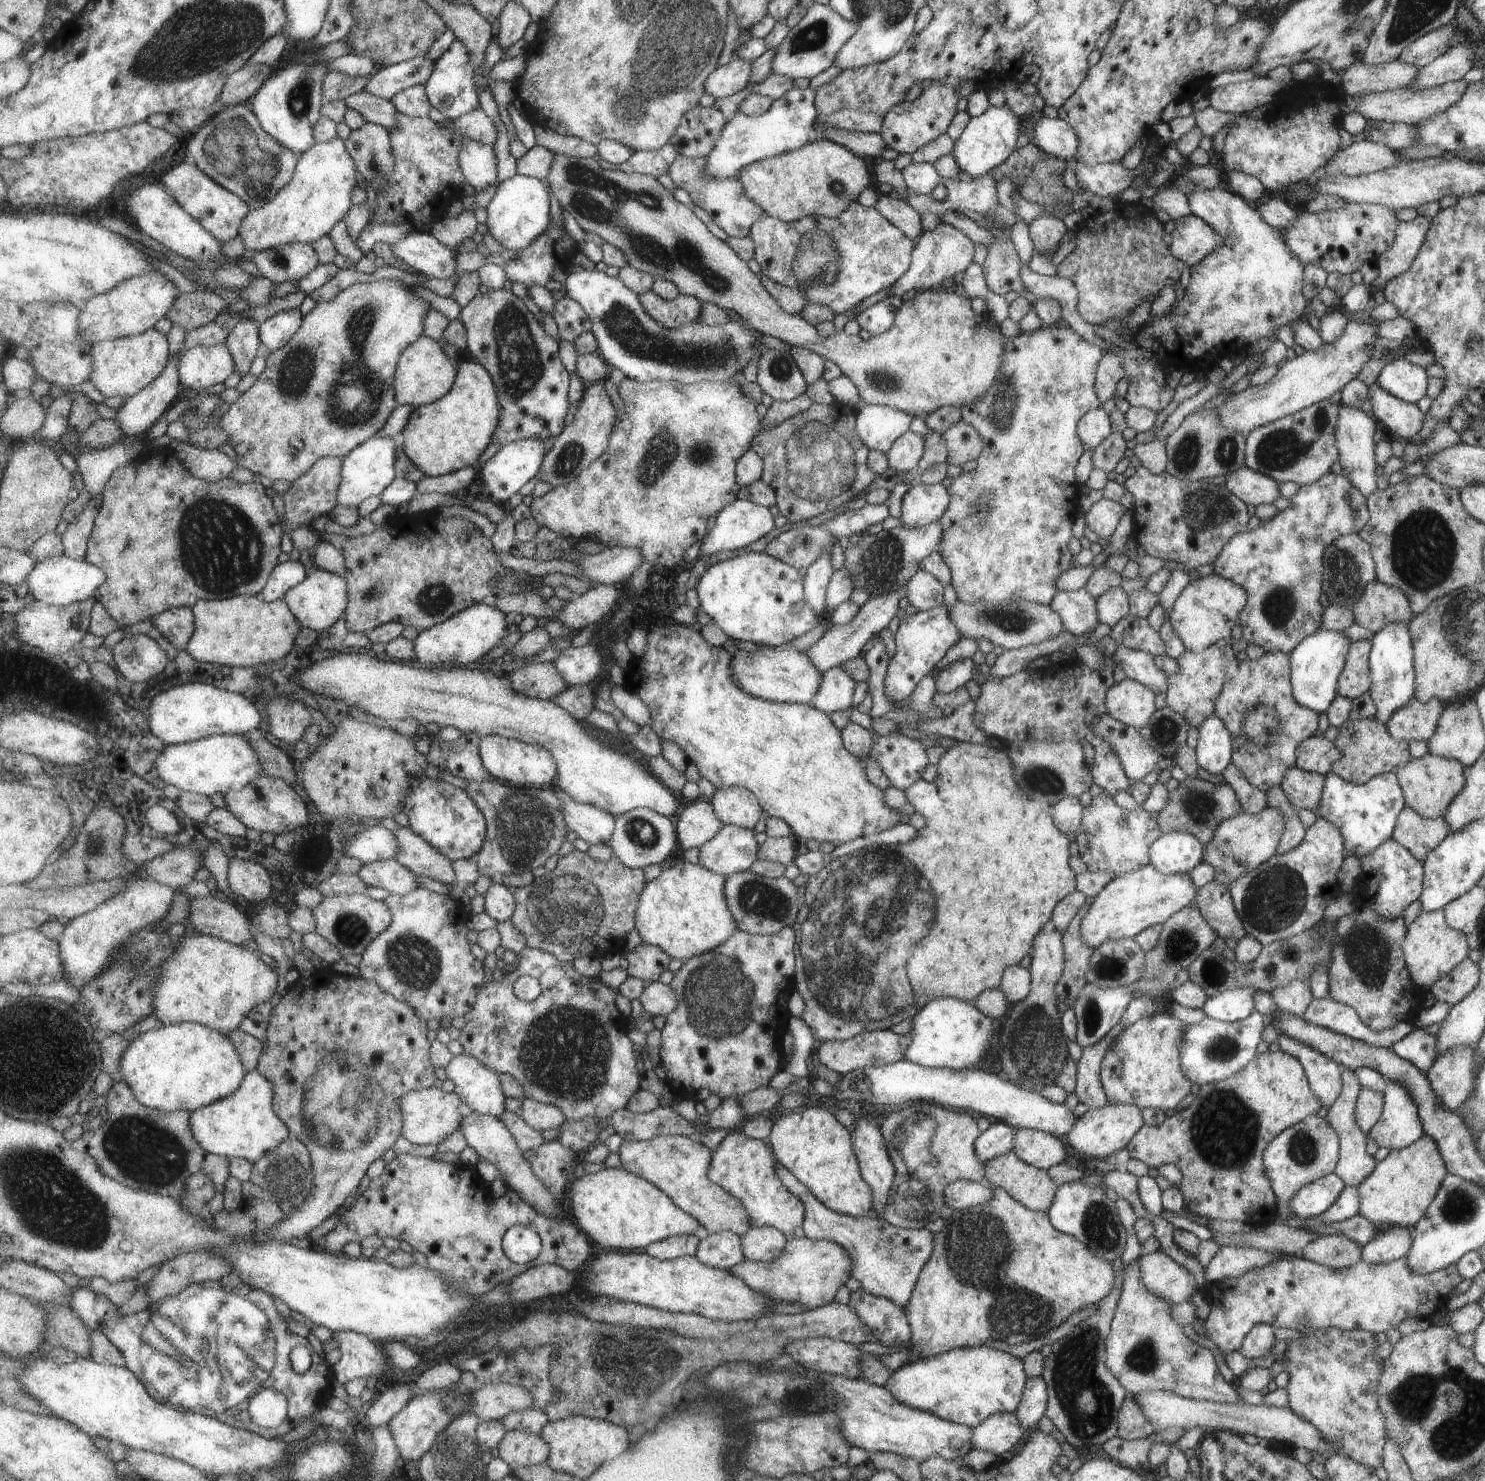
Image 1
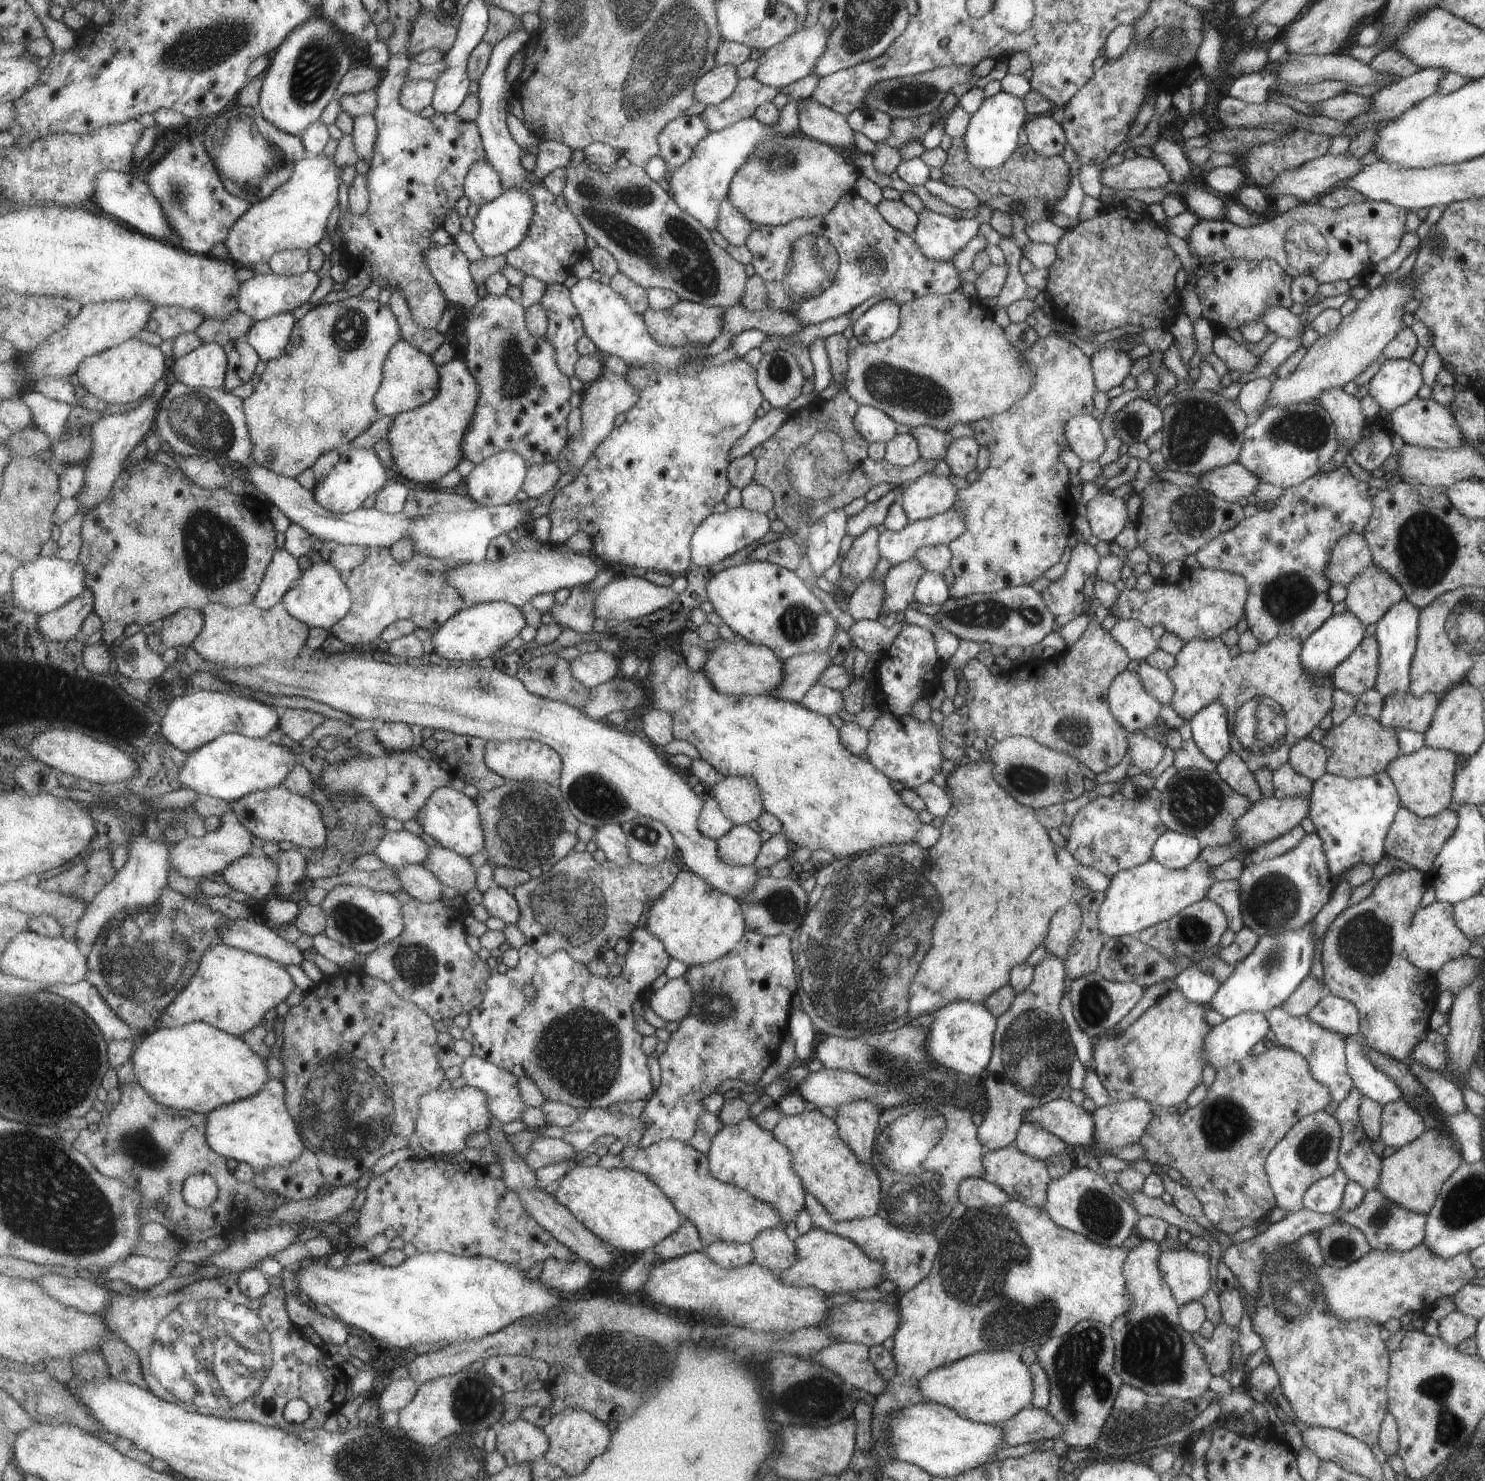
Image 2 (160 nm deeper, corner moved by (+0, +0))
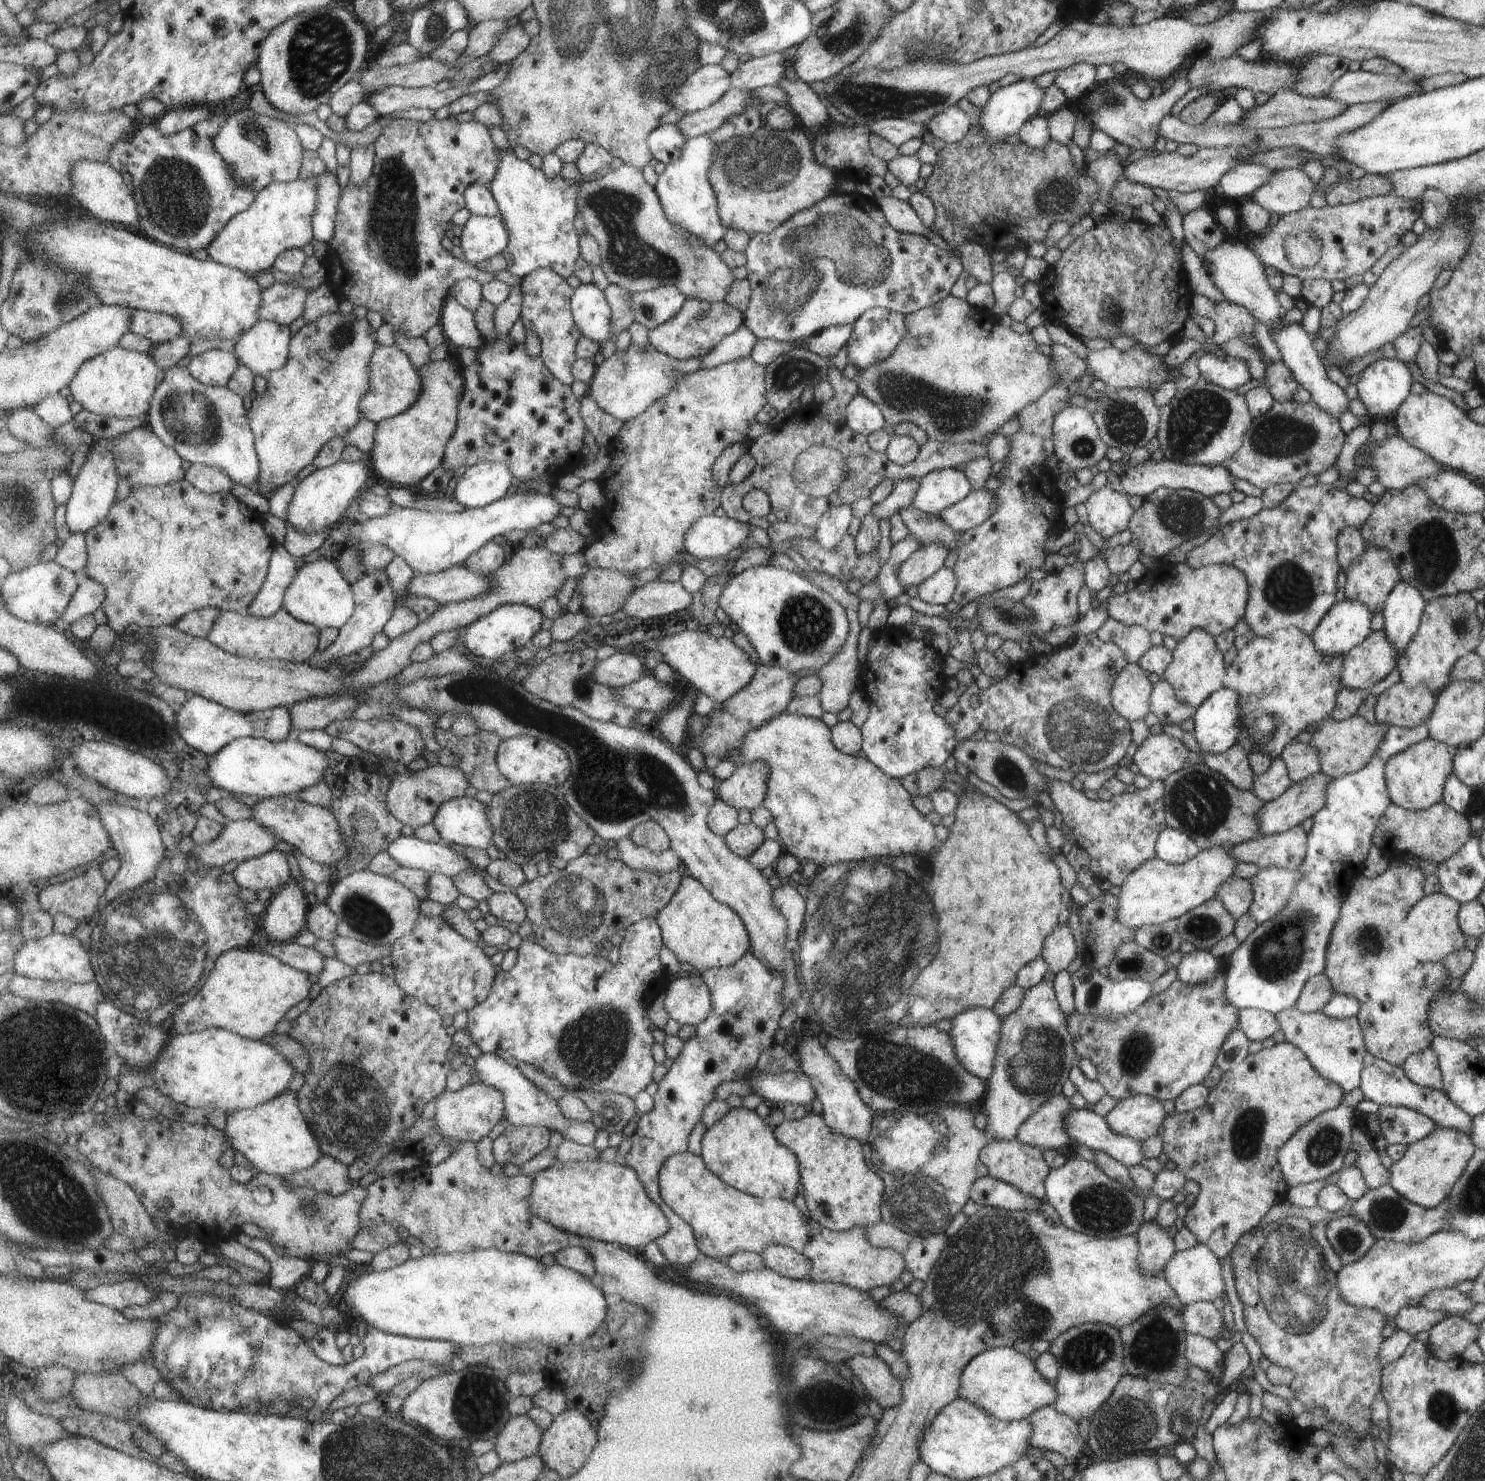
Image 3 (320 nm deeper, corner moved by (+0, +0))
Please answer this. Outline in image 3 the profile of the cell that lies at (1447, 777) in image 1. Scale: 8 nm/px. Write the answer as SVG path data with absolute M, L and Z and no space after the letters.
M1426 737L1411 744L1403 752L1387 758L1385 778L1391 803L1409 811L1427 810L1429 806L1443 800L1443 786L1446 785L1452 770L1453 751L1445 743Z

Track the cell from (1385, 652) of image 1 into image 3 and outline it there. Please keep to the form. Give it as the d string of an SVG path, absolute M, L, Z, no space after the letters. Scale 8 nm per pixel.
M1402 578L1387 596L1381 612L1382 630L1387 642L1394 646L1397 659L1411 642L1411 636L1416 634L1425 605L1422 594Z

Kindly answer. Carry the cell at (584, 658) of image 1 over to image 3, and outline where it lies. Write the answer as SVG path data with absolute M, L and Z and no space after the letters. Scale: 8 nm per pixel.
M616 650L606 660L596 661L597 664L593 668L595 682L617 687L619 690L648 674L641 652L633 654L629 650Z

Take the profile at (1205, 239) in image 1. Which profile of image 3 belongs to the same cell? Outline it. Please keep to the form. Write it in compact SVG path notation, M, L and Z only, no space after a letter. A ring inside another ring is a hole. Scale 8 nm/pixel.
M1393 194L1377 195L1356 202L1328 206L1324 205L1320 208L1315 206L1307 206L1306 208L1283 214L1279 216L1279 220L1274 226L1265 226L1260 234L1250 234L1249 238L1241 242L1243 246L1247 246L1265 267L1272 267L1279 270L1287 276L1297 276L1301 281L1304 279L1325 280L1331 283L1333 280L1343 281L1345 278L1350 278L1354 275L1363 275L1364 272L1371 269L1380 257L1387 250L1399 244L1399 238L1404 233L1409 231L1413 222L1422 214L1422 204L1411 202L1411 200L1403 200L1397 198ZM1295 234L1315 234L1323 245L1321 249L1321 258L1315 266L1295 266L1295 262L1291 262L1291 250L1287 250L1287 242L1291 242L1291 238L1295 238Z

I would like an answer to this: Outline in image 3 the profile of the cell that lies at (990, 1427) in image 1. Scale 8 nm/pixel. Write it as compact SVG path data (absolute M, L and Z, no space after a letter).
M1053 1405L1033 1410L1025 1420L1031 1426L1031 1447L1043 1448L1043 1451L1055 1452L1061 1457L1074 1459L1086 1444L1079 1436L1075 1420L1055 1410Z

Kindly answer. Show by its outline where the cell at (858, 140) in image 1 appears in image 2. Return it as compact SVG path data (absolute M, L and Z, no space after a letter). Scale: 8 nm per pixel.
M809 97L799 104L799 131L804 137L827 146L856 149L854 133L847 126L845 117L813 102Z

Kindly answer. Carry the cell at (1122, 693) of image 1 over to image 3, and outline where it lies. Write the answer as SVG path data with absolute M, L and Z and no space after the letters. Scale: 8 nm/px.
M1127 663L1110 689L1110 703L1127 722L1143 719L1150 711L1151 682L1136 663Z

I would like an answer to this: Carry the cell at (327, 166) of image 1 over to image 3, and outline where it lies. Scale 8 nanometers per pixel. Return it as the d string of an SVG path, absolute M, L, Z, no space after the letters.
M319 174L290 182L273 182L267 186L262 193L257 194L255 202L251 204L244 212L237 214L228 224L223 228L222 233L209 246L208 254L210 259L225 264L226 266L233 266L238 270L243 270L247 274L253 276L269 272L274 268L277 258L288 249L301 249L303 246L310 244L314 238L313 220L315 220L315 212L319 206Z

